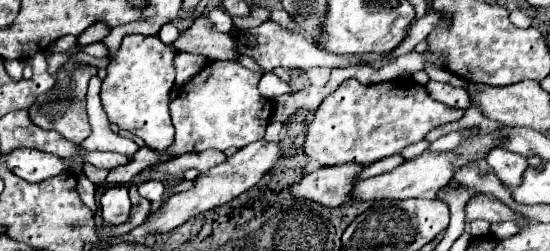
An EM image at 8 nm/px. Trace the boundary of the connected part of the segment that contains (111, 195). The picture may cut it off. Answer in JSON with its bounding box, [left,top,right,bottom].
[100,184,132,216]

